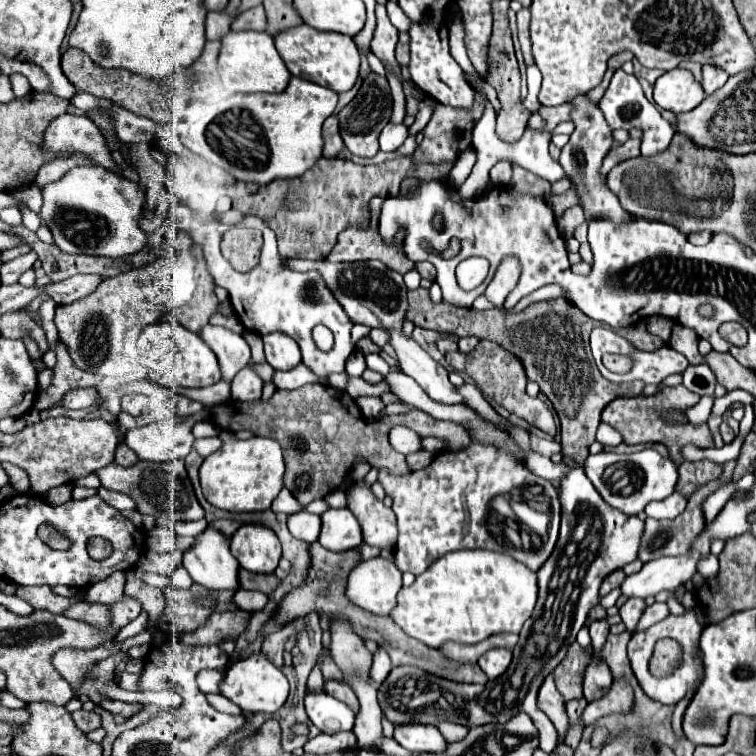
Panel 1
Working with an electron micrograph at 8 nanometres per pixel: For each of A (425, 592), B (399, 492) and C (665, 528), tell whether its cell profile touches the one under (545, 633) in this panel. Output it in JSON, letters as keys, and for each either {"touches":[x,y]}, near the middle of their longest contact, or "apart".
{"A":{"touches":[534,604]},"B":{"touches":[548,558]},"C":{"touches":[639,539]}}

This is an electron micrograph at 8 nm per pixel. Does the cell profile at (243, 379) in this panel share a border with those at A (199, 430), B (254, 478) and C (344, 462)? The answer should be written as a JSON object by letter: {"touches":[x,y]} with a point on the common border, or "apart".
{"A":"apart","B":"apart","C":{"touches":[244,401]}}

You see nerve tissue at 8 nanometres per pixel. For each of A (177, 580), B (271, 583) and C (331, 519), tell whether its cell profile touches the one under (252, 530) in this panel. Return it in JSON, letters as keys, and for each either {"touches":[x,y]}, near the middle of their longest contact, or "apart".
{"A":{"touches":[232,553]},"B":{"touches":[255,572]},"C":"apart"}

